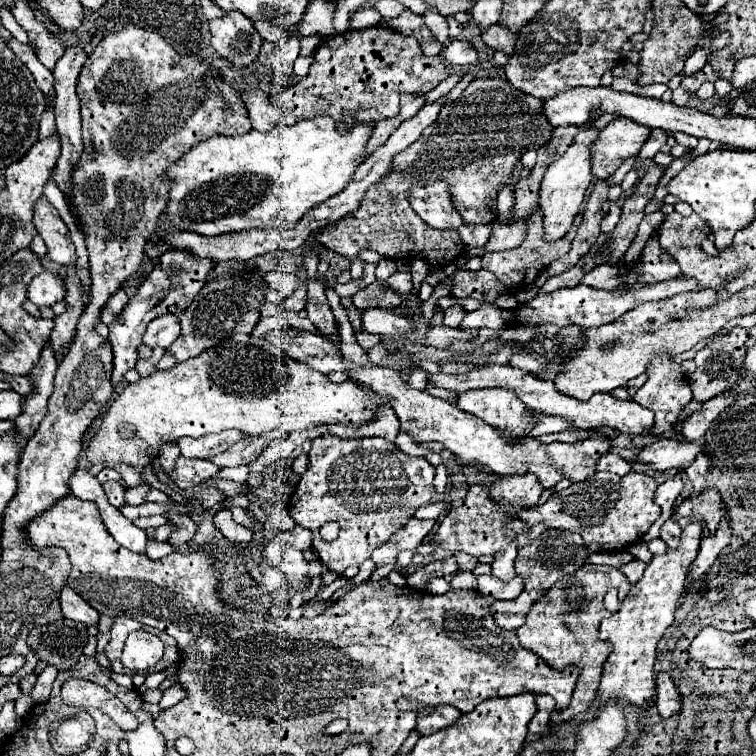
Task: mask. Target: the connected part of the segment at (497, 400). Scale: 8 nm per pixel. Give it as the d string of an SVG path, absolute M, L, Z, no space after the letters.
M483 388L471 390L459 396L457 406L493 428L499 428L505 438L523 438L535 424L529 418L529 408L515 396L515 392L505 388Z

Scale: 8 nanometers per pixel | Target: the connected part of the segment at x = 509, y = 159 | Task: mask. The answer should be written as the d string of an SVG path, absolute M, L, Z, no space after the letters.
M473 80L457 100L441 108L437 120L427 130L423 130L415 144L395 156L391 172L367 190L361 206L335 224L327 226L327 230L319 234L317 240L329 250L347 258L355 258L359 250L369 248L383 258L393 260L411 260L413 256L421 256L431 268L441 268L441 260L443 264L451 264L465 252L459 234L433 230L427 226L410 209L407 190L413 184L443 180L451 188L453 206L459 210L459 214L463 214L463 222L493 222L497 184L509 182L513 164L527 148L539 148L551 138L553 128L547 124L547 120L543 120L539 104L541 100L513 88L507 80Z

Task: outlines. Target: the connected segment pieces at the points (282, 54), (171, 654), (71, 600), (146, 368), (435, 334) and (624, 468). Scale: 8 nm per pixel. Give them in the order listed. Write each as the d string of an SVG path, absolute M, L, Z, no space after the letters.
M289 38L285 44L277 46L273 50L273 72L275 76L291 76L293 74L293 62L299 56L299 38Z
M154 628L154 634L162 639L162 642L165 646L165 651L163 658L151 670L146 671L146 675L160 670L164 670L168 666L171 666L178 661L178 648L175 639L163 632L161 633L156 628Z
M63 586L61 590L61 610L65 618L71 618L75 622L83 622L87 626L93 626L99 622L99 612L91 608L77 592L73 592L69 586Z
M155 348L153 351L153 356L150 357L147 361L138 359L135 365L135 369L140 375L140 378L145 378L154 372L156 372L156 366L163 357L165 350L162 348Z
M431 326L427 328L427 346L433 346L433 348L441 348L445 350L453 340L469 340L469 334L461 328L457 330L451 330L447 326Z
M607 452L607 454L603 454L603 456L599 458L595 470L609 470L609 472L613 472L613 474L617 474L617 476L623 476L623 474L627 474L627 472L631 470L631 464L629 464L627 460L623 460L621 456Z

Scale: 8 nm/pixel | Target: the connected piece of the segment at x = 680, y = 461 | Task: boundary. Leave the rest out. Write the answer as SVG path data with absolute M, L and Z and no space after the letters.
M661 438L637 454L637 464L647 466L651 470L669 470L669 468L681 468L689 466L695 456L703 450L709 450L701 444L687 444L679 442L675 438Z

